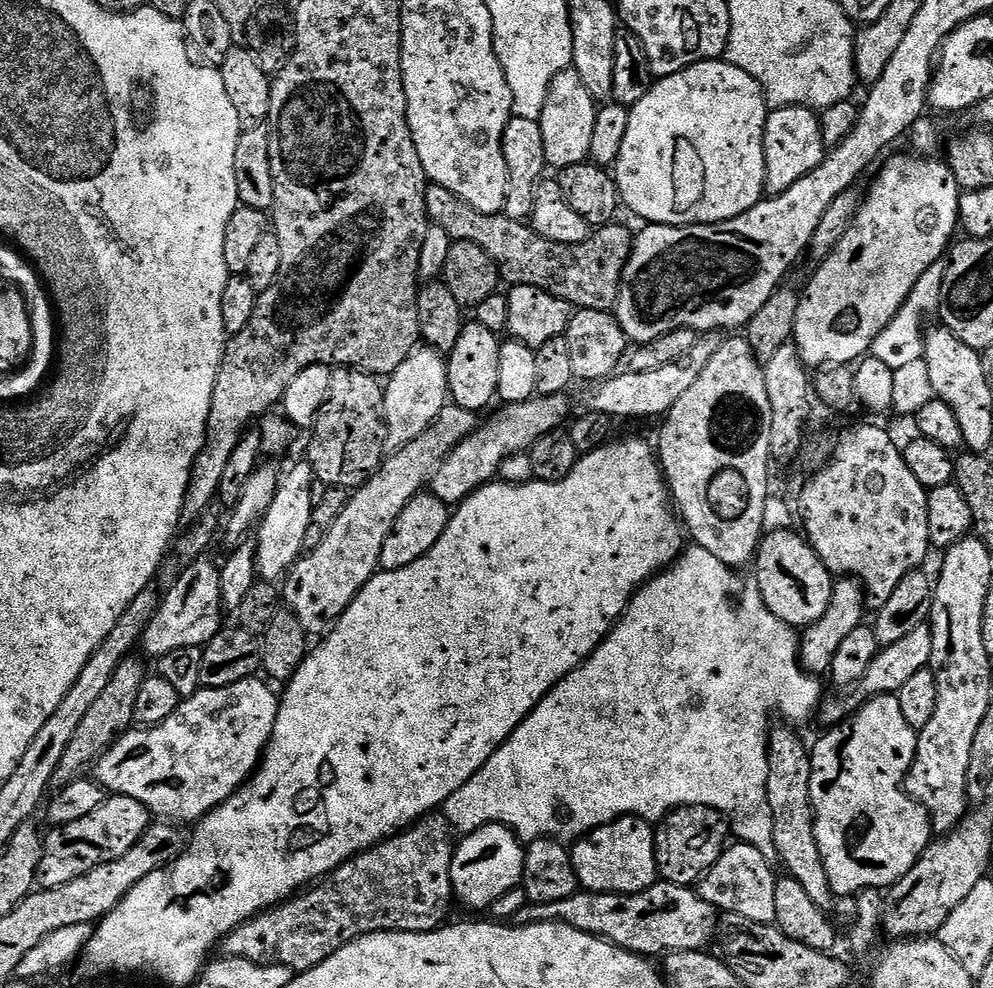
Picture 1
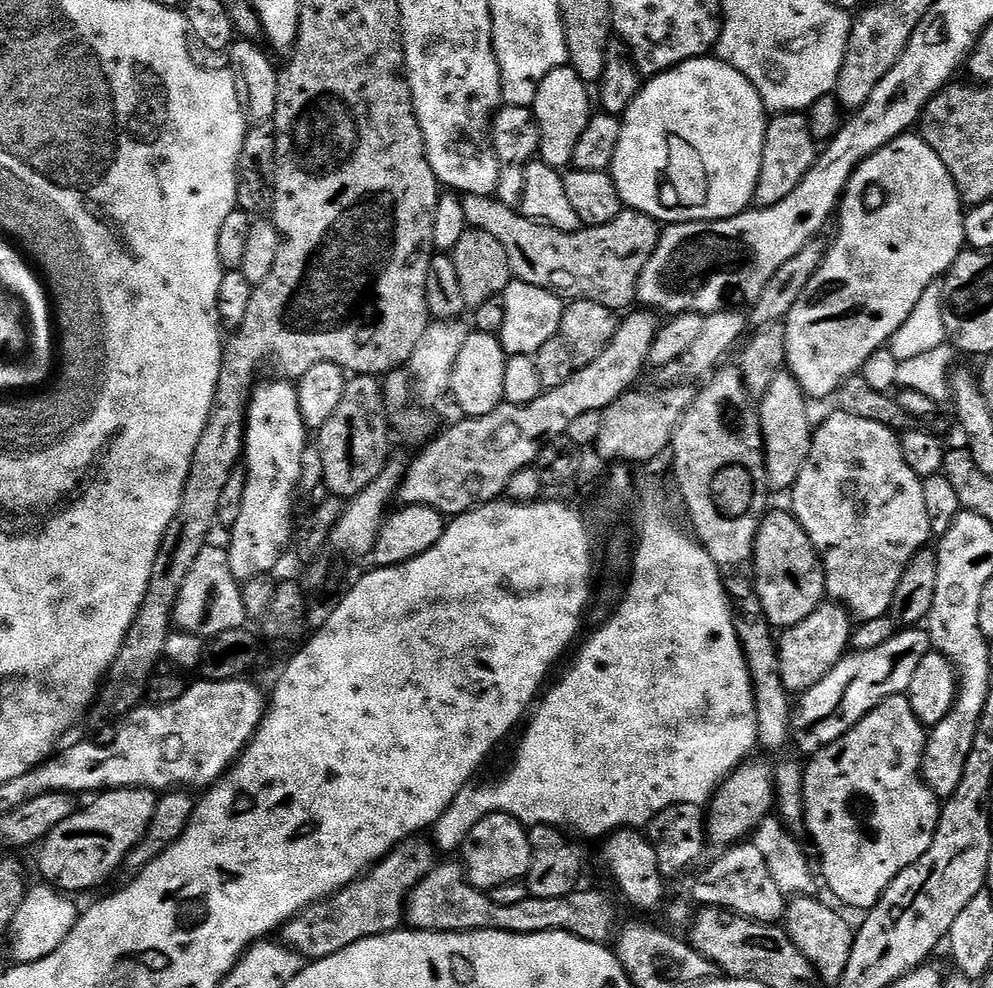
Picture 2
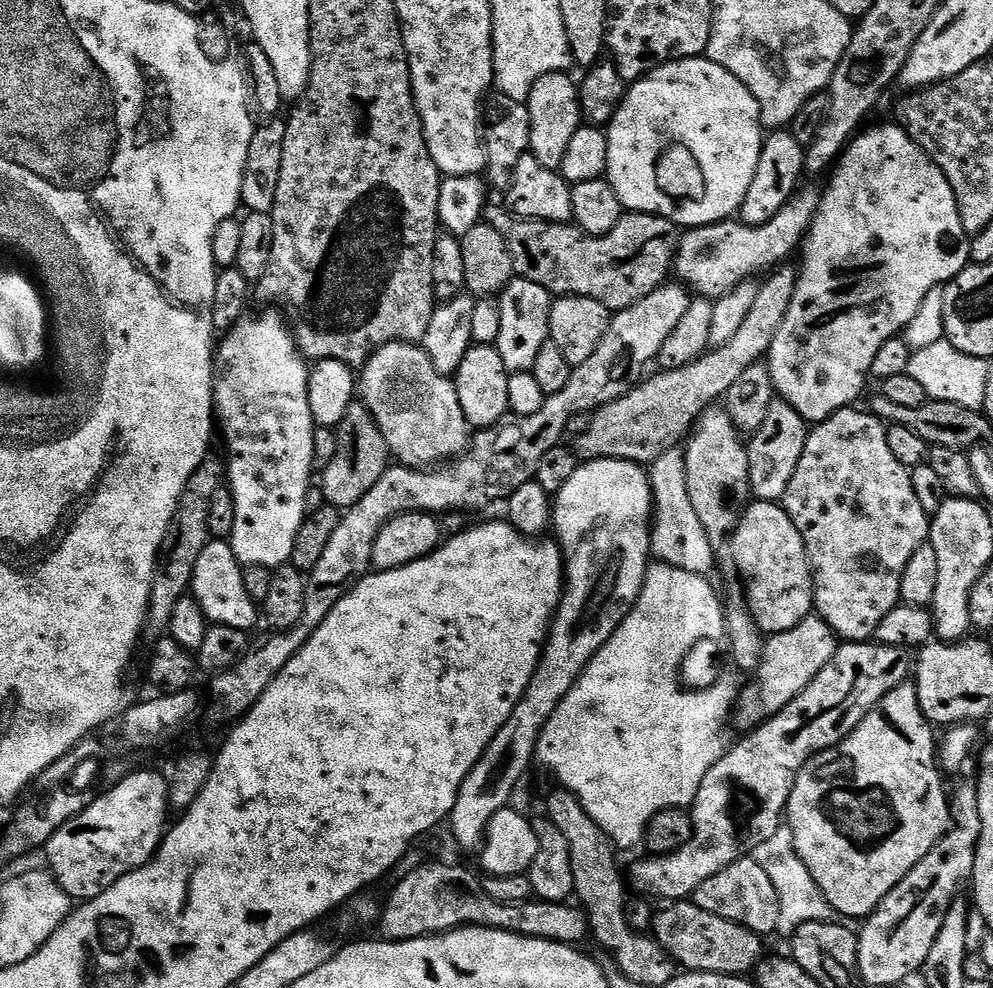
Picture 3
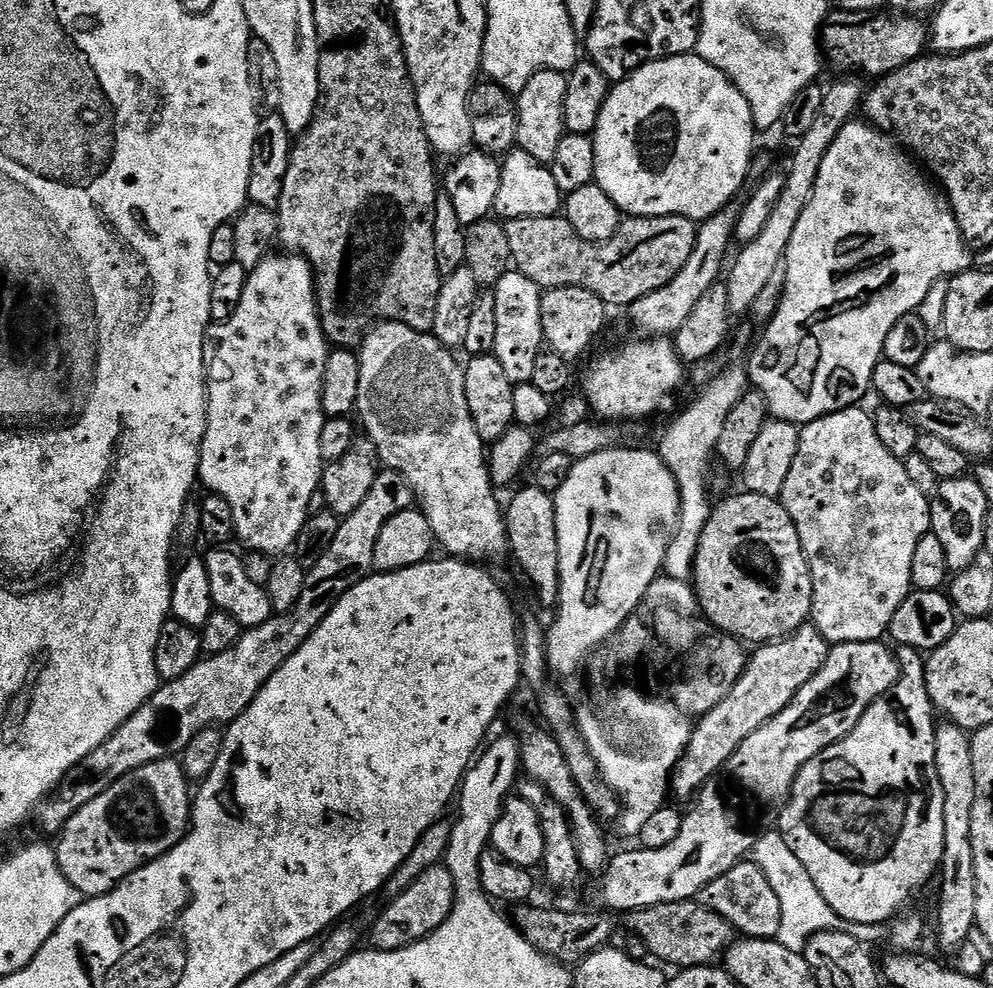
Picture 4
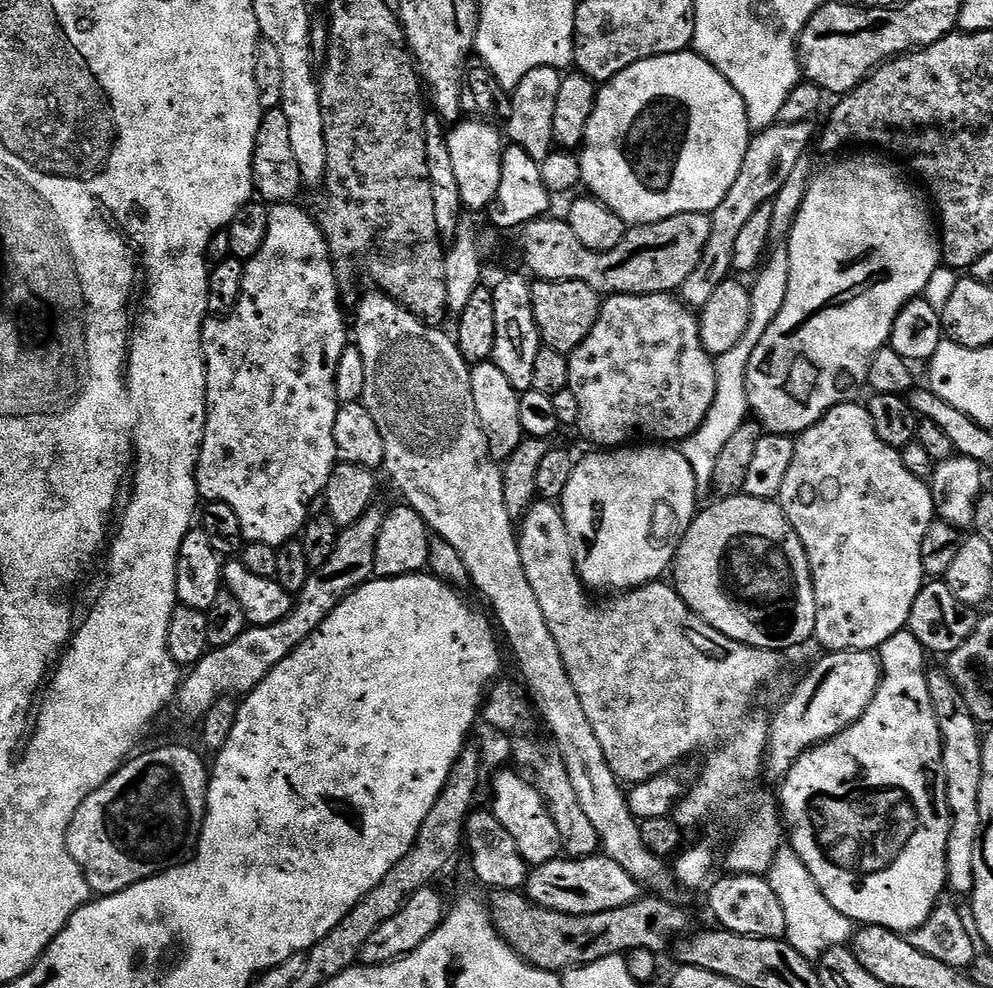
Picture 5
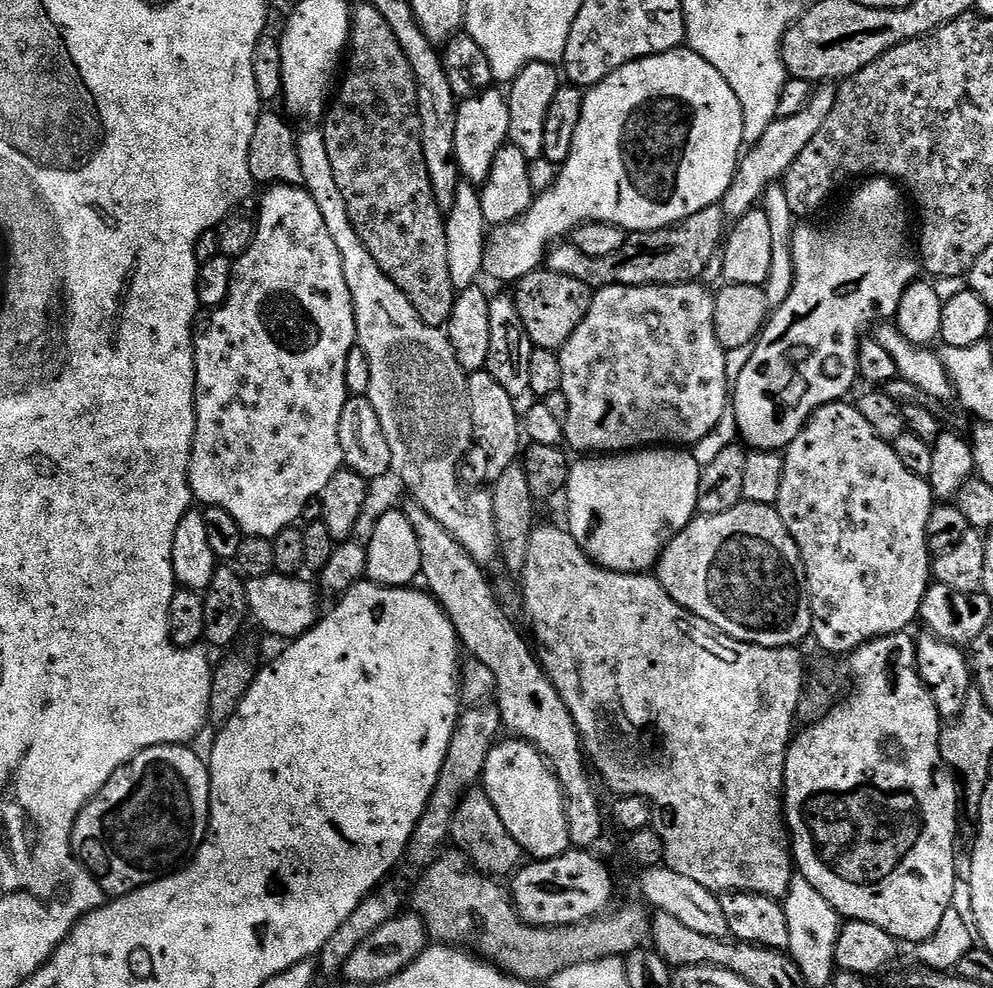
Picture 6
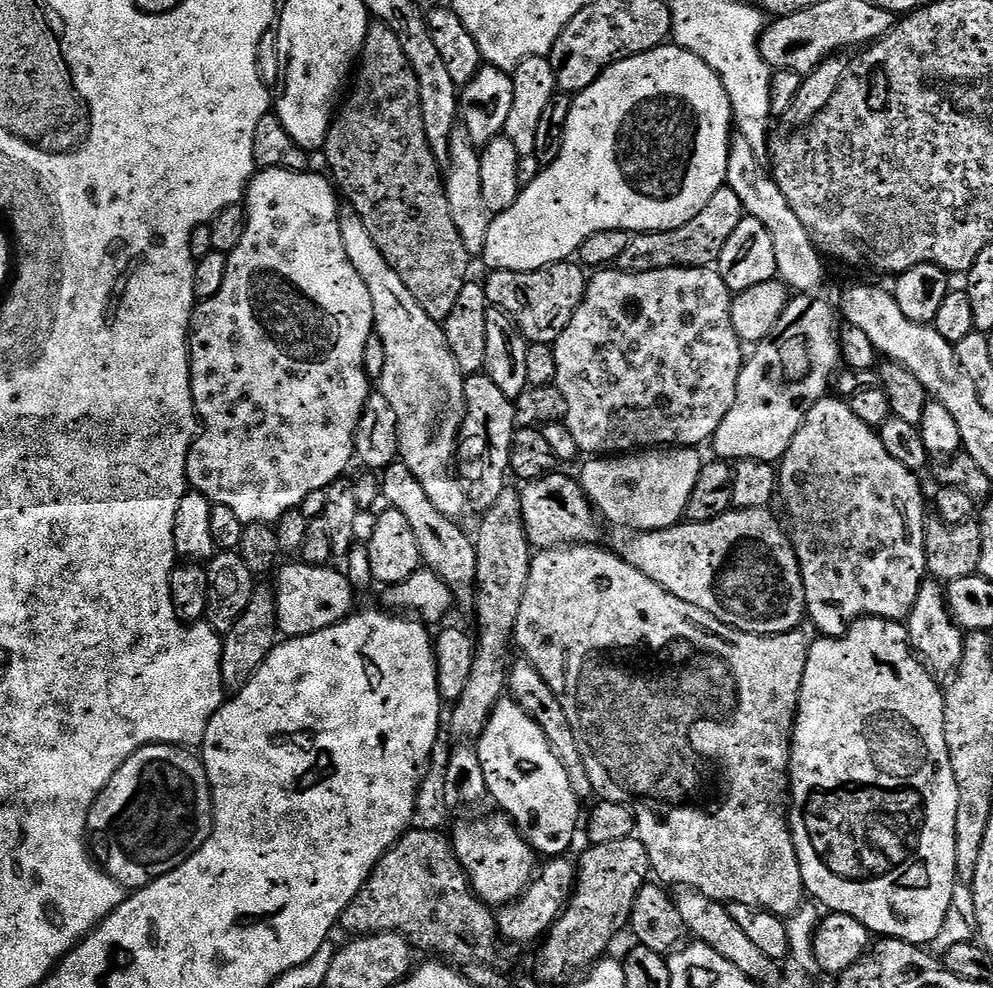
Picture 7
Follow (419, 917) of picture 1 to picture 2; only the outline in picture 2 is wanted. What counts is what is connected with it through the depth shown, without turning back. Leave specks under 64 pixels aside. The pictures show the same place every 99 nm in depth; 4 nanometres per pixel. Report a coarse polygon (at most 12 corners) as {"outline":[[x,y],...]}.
{"outline":[[424,834],[299,912],[279,943],[311,962],[397,931],[438,863]]}

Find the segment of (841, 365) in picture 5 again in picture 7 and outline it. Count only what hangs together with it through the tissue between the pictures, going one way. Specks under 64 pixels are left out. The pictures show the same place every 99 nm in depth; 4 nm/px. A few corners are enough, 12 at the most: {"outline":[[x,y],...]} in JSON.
{"outline":[[789,299],[710,448],[779,462],[842,364],[837,313]]}

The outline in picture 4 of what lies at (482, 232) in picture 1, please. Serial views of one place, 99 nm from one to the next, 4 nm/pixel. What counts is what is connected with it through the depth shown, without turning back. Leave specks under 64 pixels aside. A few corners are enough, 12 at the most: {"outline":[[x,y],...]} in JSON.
{"outline":[[557,214],[504,224],[541,290],[631,306],[694,254],[697,221],[634,216],[605,244]]}

